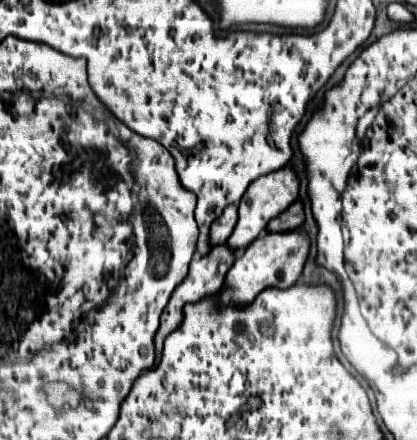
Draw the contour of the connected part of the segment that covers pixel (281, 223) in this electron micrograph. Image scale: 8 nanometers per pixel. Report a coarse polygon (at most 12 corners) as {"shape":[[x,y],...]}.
{"shape":[[295,201],[269,223],[269,231],[291,231],[305,221],[303,203]]}

